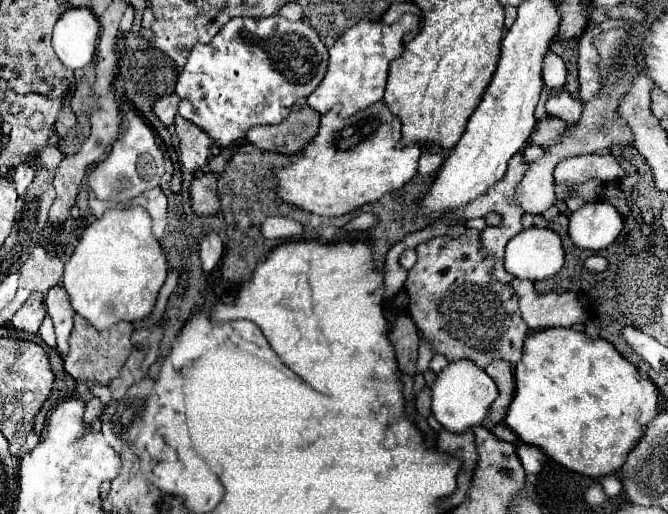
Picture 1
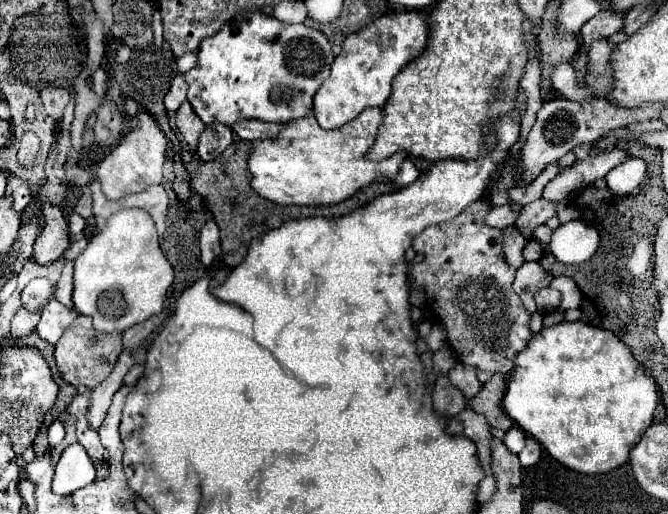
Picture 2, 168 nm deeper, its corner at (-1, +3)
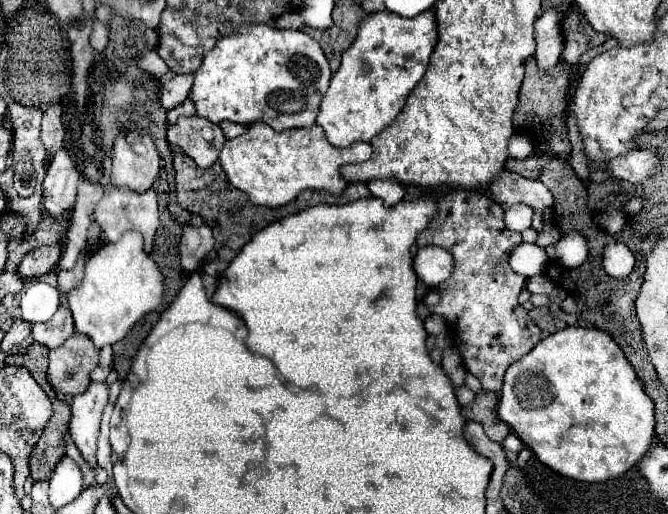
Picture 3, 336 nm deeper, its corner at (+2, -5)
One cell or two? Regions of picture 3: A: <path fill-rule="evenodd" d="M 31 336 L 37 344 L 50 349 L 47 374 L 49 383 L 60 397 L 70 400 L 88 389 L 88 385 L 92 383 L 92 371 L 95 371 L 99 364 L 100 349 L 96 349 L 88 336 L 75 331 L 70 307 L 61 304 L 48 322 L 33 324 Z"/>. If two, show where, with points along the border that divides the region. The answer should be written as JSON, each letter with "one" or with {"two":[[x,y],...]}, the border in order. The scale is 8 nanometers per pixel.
{"A":{"two":[[74,330],[57,347],[50,349]]}}

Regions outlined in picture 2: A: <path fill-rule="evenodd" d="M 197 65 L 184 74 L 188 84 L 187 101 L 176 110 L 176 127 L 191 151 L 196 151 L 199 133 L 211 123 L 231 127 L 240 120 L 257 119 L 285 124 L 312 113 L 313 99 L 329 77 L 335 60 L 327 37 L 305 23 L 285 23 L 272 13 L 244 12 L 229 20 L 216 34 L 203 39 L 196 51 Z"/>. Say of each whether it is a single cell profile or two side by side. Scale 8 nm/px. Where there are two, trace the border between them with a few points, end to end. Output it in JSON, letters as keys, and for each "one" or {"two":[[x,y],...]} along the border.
{"A":{"two":[[187,101],[190,103],[194,113],[205,125]]}}

